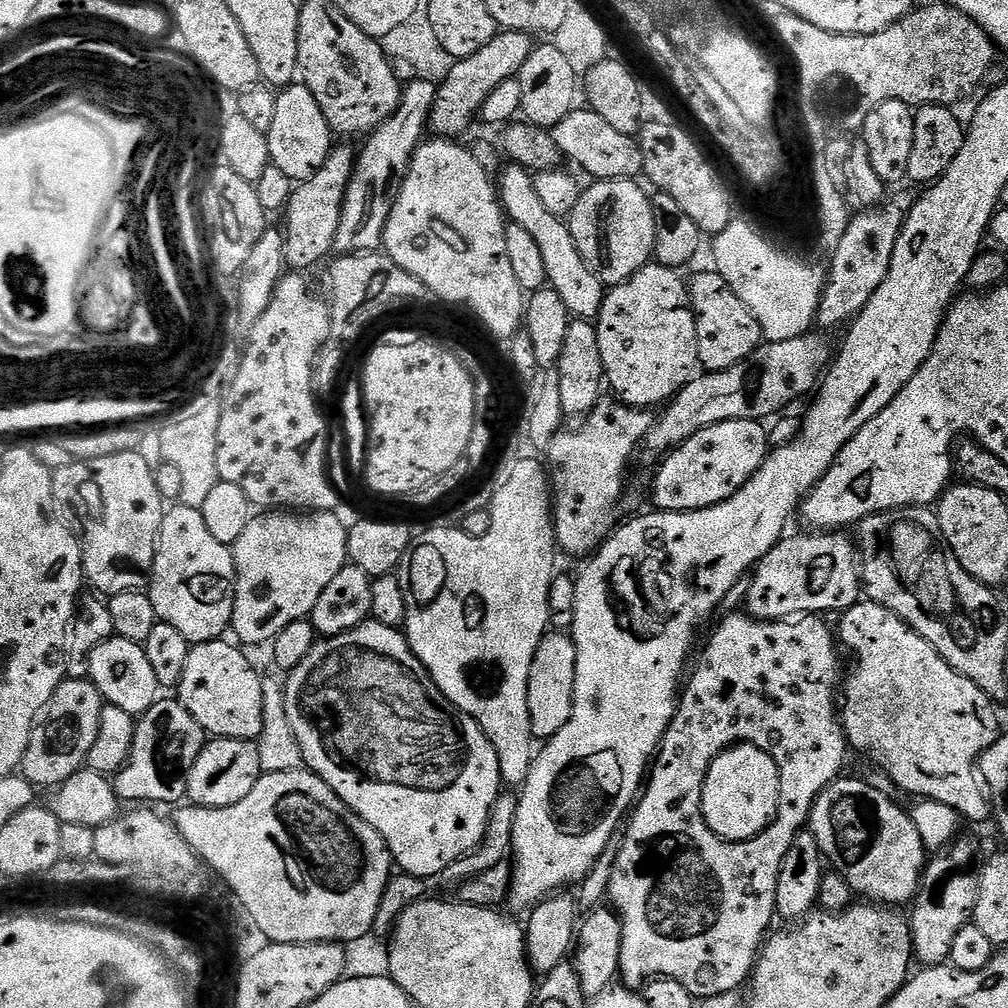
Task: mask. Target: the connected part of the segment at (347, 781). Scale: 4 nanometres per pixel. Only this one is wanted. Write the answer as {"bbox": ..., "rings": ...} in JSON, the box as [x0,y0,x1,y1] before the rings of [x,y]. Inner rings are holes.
{"bbox":[284,618,502,878],"rings":[[[369,618],[354,630],[321,639],[310,650],[310,654],[306,654],[305,660],[294,671],[287,673],[284,697],[286,718],[290,718],[290,730],[294,730],[294,738],[302,750],[304,768],[322,778],[322,782],[326,782],[326,786],[330,786],[330,790],[334,790],[334,794],[338,794],[338,798],[346,802],[351,812],[358,814],[362,822],[370,822],[370,826],[374,826],[374,830],[382,834],[386,846],[392,852],[395,867],[401,873],[421,878],[438,878],[444,873],[446,866],[458,862],[480,847],[494,802],[502,795],[498,754],[478,722],[474,722],[474,718],[470,718],[465,712],[459,712],[444,697],[442,690],[438,690],[426,666],[422,666],[422,662],[413,654],[408,637],[401,629],[382,626]]]}

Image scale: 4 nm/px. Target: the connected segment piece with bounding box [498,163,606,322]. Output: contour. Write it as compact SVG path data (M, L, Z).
M509 163L507 167L499 173L500 180L498 176L498 195L507 219L523 226L534 237L534 242L538 242L538 250L542 250L542 262L546 266L548 284L556 291L558 298L566 302L566 310L575 319L595 321L602 310L606 295L605 284L582 258L567 223L561 217L550 214L550 210L546 210L546 206L538 199L532 181L533 173L520 164Z

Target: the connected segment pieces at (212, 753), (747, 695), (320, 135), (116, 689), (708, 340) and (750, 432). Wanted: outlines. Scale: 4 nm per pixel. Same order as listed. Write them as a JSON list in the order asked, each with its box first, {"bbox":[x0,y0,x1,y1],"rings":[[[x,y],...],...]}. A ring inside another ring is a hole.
[{"bbox":[187,738,260,808],"rings":[[[212,738],[205,743],[188,772],[187,799],[202,808],[225,808],[242,802],[260,780],[260,745],[254,740]]]},{"bbox":[608,610,850,1001],"rings":[[[737,610],[723,618],[725,620],[713,630],[712,637],[709,638],[708,645],[705,646],[704,653],[701,654],[700,661],[697,662],[696,669],[692,672],[692,677],[690,677],[690,672],[679,693],[676,713],[666,730],[664,741],[660,743],[654,757],[650,775],[646,780],[646,787],[643,789],[638,803],[631,809],[630,819],[627,821],[628,829],[626,829],[627,824],[623,829],[624,836],[622,832],[620,849],[612,867],[610,886],[608,887],[611,907],[619,916],[622,926],[622,950],[620,951],[618,976],[623,987],[640,990],[649,980],[665,976],[686,986],[686,990],[690,990],[692,997],[699,998],[701,1001],[712,996],[726,994],[728,991],[743,989],[746,981],[751,977],[752,970],[756,966],[756,957],[759,956],[761,947],[773,927],[773,925],[771,926],[772,919],[775,921],[778,916],[776,891],[778,890],[780,863],[786,858],[786,850],[790,850],[794,838],[798,838],[798,834],[805,831],[812,814],[812,804],[818,798],[818,794],[822,794],[822,790],[826,790],[826,786],[830,786],[835,780],[841,779],[843,772],[840,771],[844,768],[844,755],[849,755],[850,752],[848,739],[844,736],[844,727],[840,725],[838,711],[838,681],[842,676],[842,671],[840,672],[841,653],[838,651],[838,640],[833,629],[831,632],[820,621],[823,619],[816,614],[790,620],[753,620],[751,616]],[[738,744],[753,744],[764,750],[766,754],[773,756],[780,771],[781,790],[777,814],[772,820],[772,824],[748,841],[732,843],[711,832],[710,826],[704,821],[703,810],[700,807],[703,804],[703,784],[706,782],[711,763],[718,758],[720,752]]]},{"bbox":[266,82,334,182],"rings":[[[302,82],[289,84],[276,96],[274,122],[266,135],[271,167],[282,170],[293,182],[310,179],[324,165],[334,147],[334,133],[326,122],[326,114],[322,114],[322,106],[318,106],[314,94],[310,94]]]},{"bbox":[86,634,162,718],"rings":[[[115,634],[88,655],[86,676],[100,691],[105,704],[118,706],[118,710],[126,710],[126,714],[137,718],[156,704],[162,692],[158,678],[154,678],[154,669],[150,667],[150,658],[146,658],[144,645]]]},{"bbox":[687,270,762,372],"rings":[[[715,270],[696,272],[693,274],[692,280],[690,276],[687,286],[694,314],[694,330],[698,330],[699,367],[704,372],[721,372],[738,362],[747,360],[750,354],[756,352],[762,343],[762,333],[758,322],[754,318],[754,314],[750,314],[746,302],[742,302],[742,298],[738,298],[738,294],[734,294],[734,290],[730,290],[730,282],[726,282],[726,278],[722,278],[722,274],[718,274]]]},{"bbox":[652,420,770,512],"rings":[[[731,420],[718,422],[709,428],[703,428],[678,448],[663,457],[660,469],[656,472],[656,481],[652,484],[652,500],[662,512],[686,512],[690,506],[707,506],[720,504],[728,500],[753,476],[763,465],[770,451],[770,432],[758,420]]]}]

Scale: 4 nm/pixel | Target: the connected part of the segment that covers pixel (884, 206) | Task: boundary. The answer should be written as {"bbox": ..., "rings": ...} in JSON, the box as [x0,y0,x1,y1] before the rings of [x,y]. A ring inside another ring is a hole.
{"bbox":[816,196,910,328],"rings":[[[900,196],[893,204],[881,203],[869,207],[851,217],[848,229],[842,240],[831,253],[832,265],[826,268],[824,293],[820,295],[820,305],[816,311],[816,324],[824,328],[836,328],[839,324],[847,325],[856,319],[856,315],[874,298],[874,290],[886,282],[890,270],[890,258],[894,246],[900,237],[904,218],[908,215],[910,200]]]}

